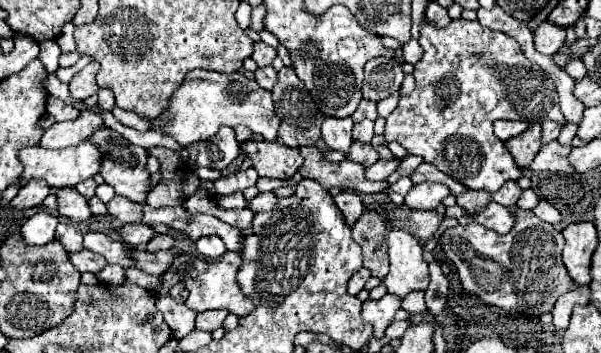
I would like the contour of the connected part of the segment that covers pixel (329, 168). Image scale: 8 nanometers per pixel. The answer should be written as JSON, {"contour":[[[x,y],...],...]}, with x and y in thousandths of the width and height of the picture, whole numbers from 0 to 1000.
{"contour":[[[501,416],[501,439],[507,445],[507,462],[501,467],[501,496],[507,507],[531,513],[541,535],[581,535],[594,547],[631,547],[647,530],[644,513],[614,513],[607,501],[607,473],[571,450],[567,462],[544,456],[527,416]]]}

